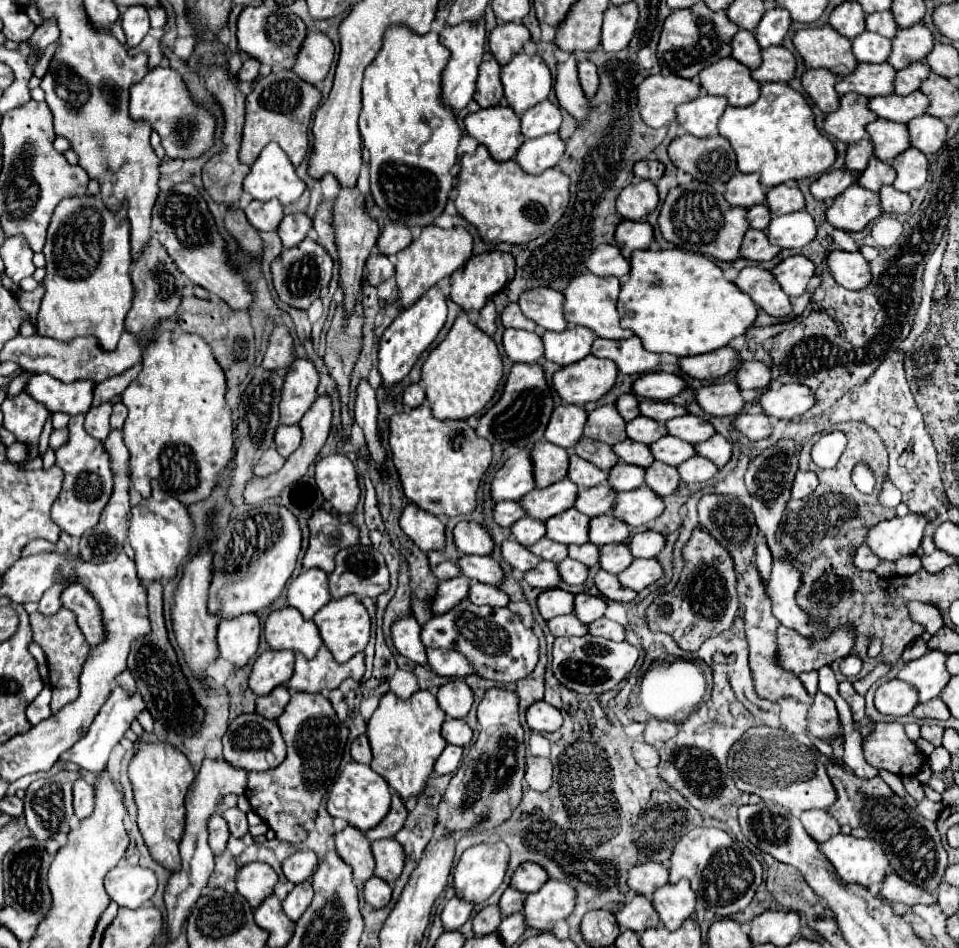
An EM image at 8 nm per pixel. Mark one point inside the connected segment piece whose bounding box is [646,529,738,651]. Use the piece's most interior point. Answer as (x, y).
(704, 603)

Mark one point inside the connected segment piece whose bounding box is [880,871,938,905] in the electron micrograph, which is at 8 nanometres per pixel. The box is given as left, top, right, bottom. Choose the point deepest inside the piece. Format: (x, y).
(895, 888)

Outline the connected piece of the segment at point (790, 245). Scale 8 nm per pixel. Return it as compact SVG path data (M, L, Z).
M806 211L774 217L766 229L772 245L782 249L802 249L816 239L816 223Z

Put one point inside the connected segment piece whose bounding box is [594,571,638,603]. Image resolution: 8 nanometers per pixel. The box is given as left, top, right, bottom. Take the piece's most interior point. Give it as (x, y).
(609, 586)

